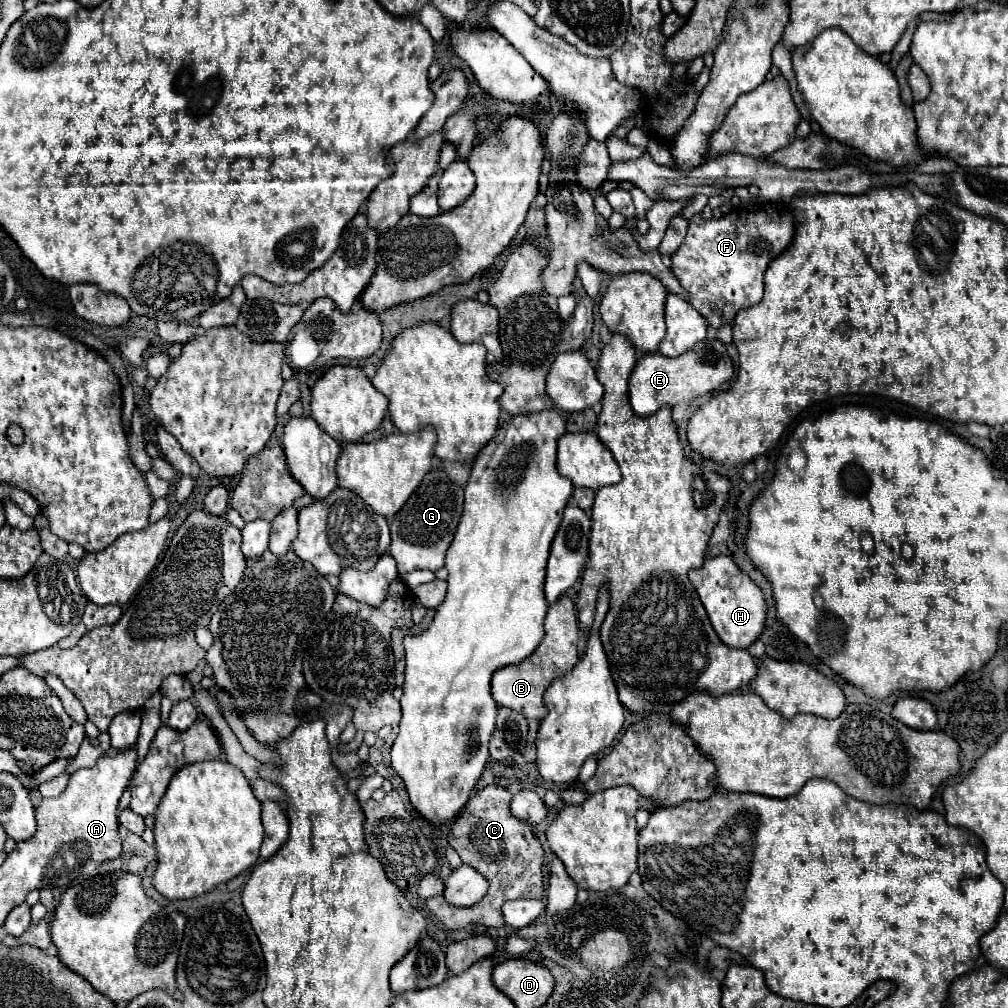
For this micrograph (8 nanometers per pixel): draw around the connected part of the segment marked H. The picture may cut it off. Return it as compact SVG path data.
M724 555L706 559L704 565L700 569L692 569L688 577L696 587L696 593L718 637L734 649L746 649L752 645L762 633L766 619L766 601L760 587L746 573L742 573L730 557Z

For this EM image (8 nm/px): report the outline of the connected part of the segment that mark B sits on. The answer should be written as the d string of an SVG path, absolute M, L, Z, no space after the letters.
M562 595L554 605L548 607L544 627L546 627L544 639L536 647L536 651L532 655L528 655L528 659L516 663L516 665L500 667L492 677L494 701L500 707L510 707L510 709L522 713L526 719L544 719L548 715L548 709L542 699L546 687L550 685L552 679L560 677L562 673L568 673L578 661L578 641L580 641L582 631L578 627L574 603L570 601L570 597Z

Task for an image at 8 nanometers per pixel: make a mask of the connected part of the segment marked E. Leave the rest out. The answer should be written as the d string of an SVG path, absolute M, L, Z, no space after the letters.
M704 339L676 359L664 357L662 353L650 353L636 363L630 375L628 381L630 405L638 415L648 417L664 405L674 407L678 403L688 403L702 393L718 391L720 385L732 377L732 373L734 373L732 359L726 351L726 345L718 339Z

